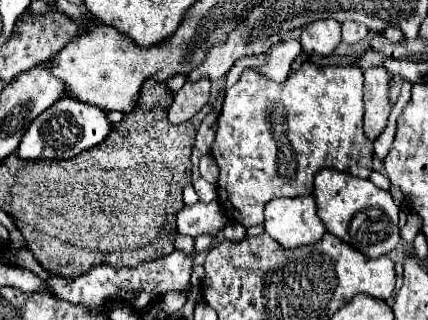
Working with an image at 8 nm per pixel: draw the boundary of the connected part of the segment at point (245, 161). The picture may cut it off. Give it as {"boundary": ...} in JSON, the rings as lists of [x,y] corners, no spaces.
{"boundary":[[[303,62],[301,68],[297,72],[291,72],[283,84],[267,80],[257,72],[245,70],[241,74],[241,78],[237,80],[237,84],[227,88],[225,104],[223,104],[217,126],[219,126],[217,136],[215,136],[215,142],[211,148],[211,156],[215,158],[215,162],[219,166],[217,200],[223,206],[225,214],[233,222],[243,224],[245,228],[255,226],[255,224],[263,224],[263,210],[265,210],[265,204],[269,200],[281,198],[281,196],[309,196],[309,194],[313,194],[313,178],[315,178],[317,170],[321,170],[321,168],[337,168],[341,172],[350,172],[359,178],[369,178],[369,174],[373,170],[373,142],[363,134],[363,72],[357,66],[313,66],[311,62]]]}

